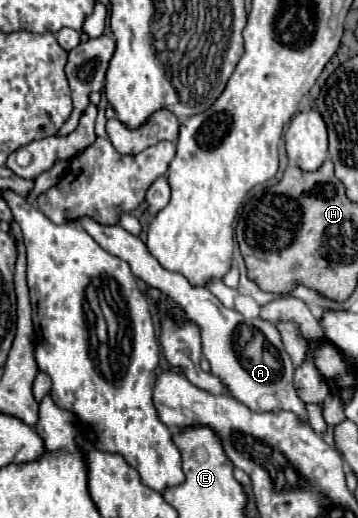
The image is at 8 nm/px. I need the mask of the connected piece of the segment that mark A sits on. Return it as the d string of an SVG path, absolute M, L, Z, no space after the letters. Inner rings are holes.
M89 217L77 221L107 253L129 263L135 277L143 279L147 285L161 289L167 297L171 297L185 313L189 321L193 321L201 331L203 355L211 363L211 371L223 379L229 393L245 403L251 411L293 411L301 415L305 423L309 421L307 403L297 395L293 387L293 367L291 359L283 349L279 331L273 323L263 319L247 319L235 309L227 309L211 291L205 287L193 287L181 273L173 273L161 267L145 243L125 231L121 225L103 227Z

